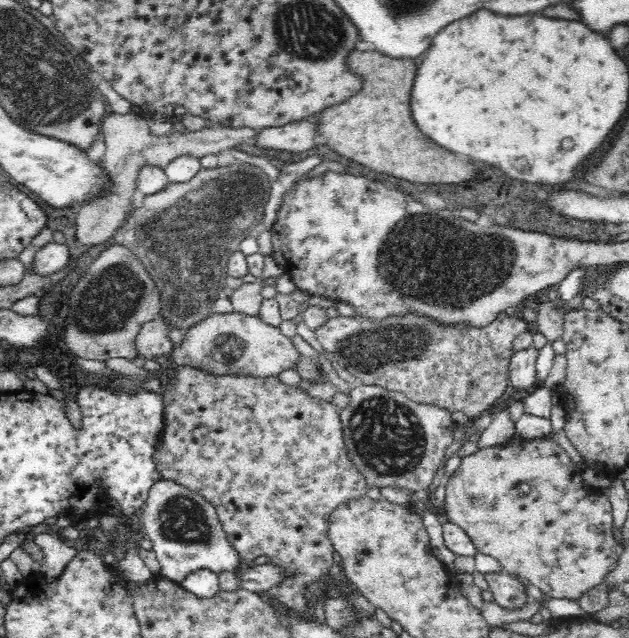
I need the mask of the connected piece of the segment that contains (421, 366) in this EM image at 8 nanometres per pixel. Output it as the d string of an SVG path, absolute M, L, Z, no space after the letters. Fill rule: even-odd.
M504 312L486 328L464 331L441 330L436 323L416 315L378 322L337 314L316 330L316 337L364 385L395 390L424 404L438 404L451 413L460 410L471 418L488 410L506 390L506 366L513 355L510 344L526 328L525 321Z

